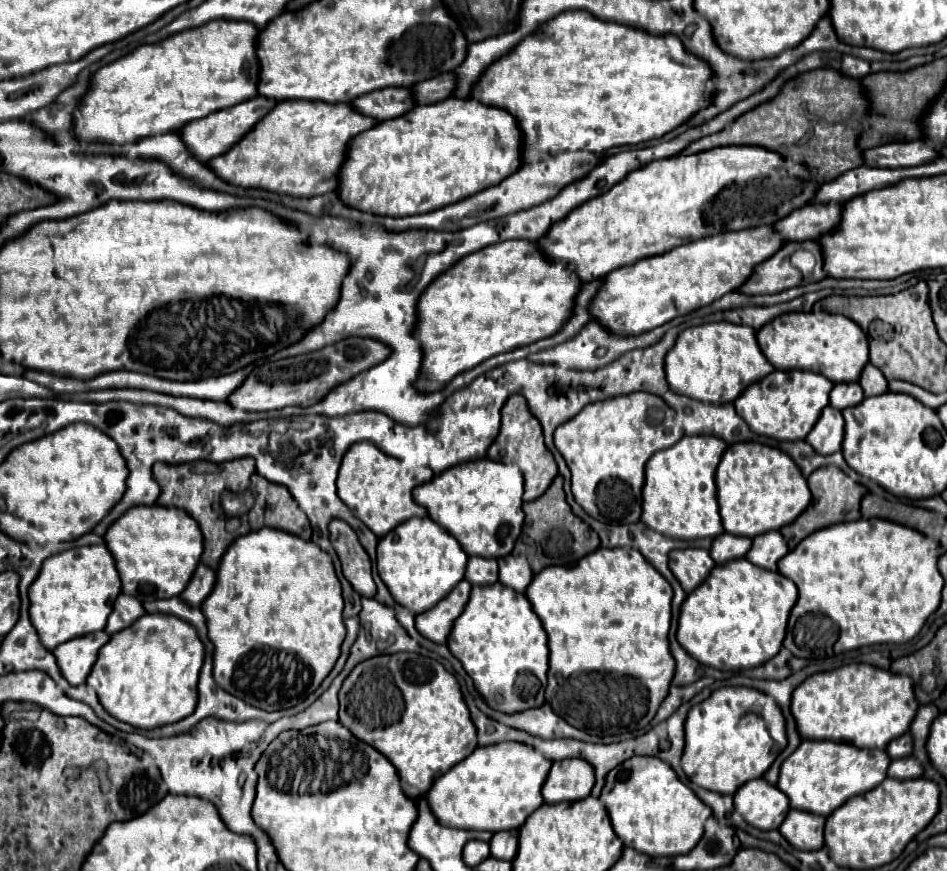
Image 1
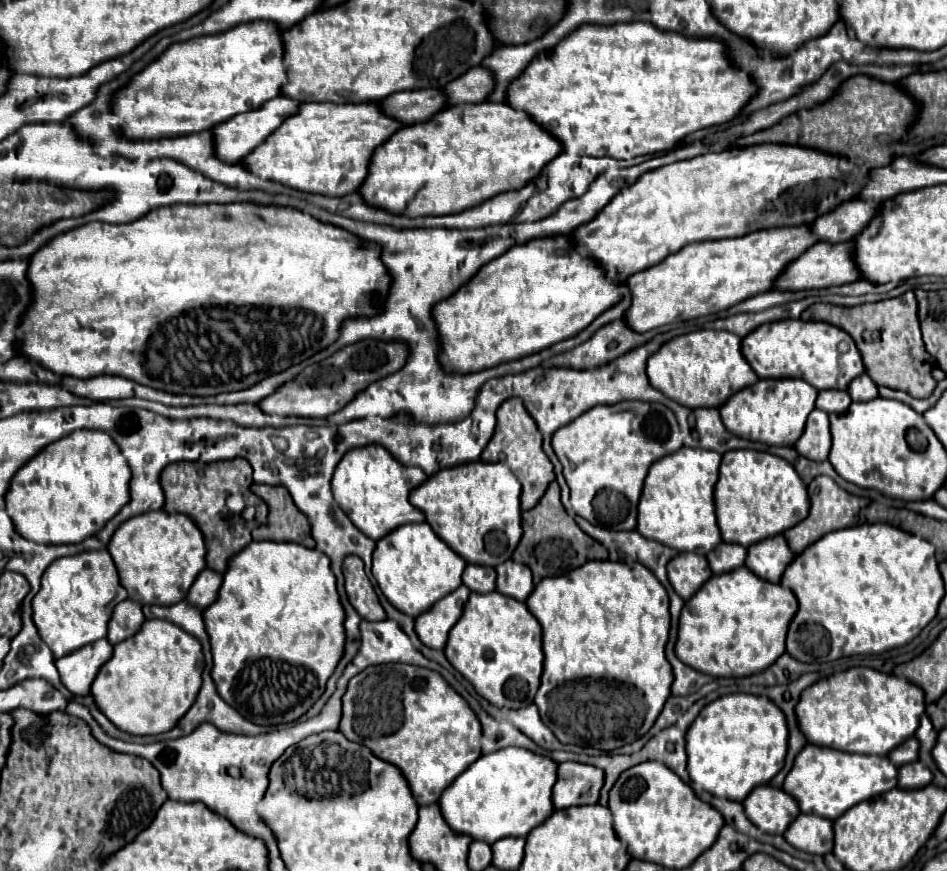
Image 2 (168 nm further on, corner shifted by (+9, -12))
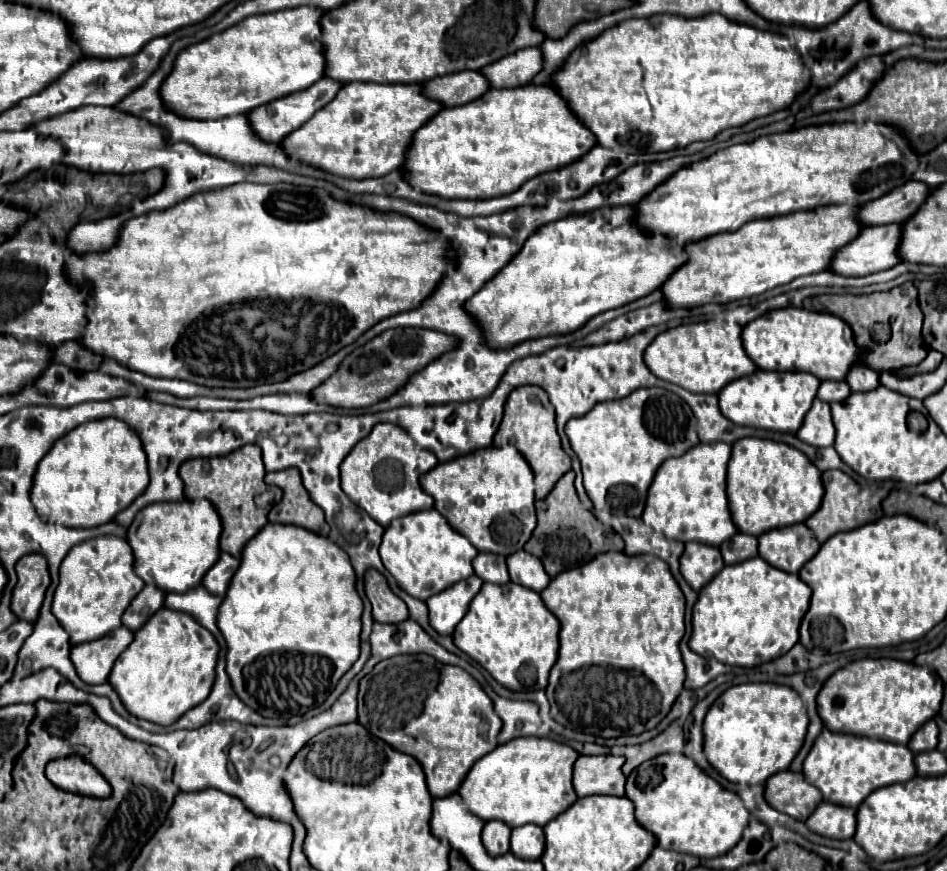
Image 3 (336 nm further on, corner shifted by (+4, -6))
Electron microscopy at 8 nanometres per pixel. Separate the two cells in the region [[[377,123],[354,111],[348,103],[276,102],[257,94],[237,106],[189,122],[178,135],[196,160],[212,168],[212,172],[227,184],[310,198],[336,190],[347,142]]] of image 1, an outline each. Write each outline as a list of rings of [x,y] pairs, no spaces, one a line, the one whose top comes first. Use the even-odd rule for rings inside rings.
[[[257,94],[252,99],[237,104],[237,106],[228,107],[202,119],[189,122],[188,126],[184,126],[179,130],[178,135],[196,160],[200,160],[200,163],[207,165],[207,161],[210,161],[213,157],[218,157],[218,155],[229,151],[238,139],[242,139],[243,135],[251,131],[262,116],[267,114],[275,104],[274,99],[266,99],[266,97]]]
[[[278,101],[229,151],[213,157],[207,165],[235,187],[263,189],[294,198],[324,195],[336,190],[347,142],[377,123],[354,111],[348,103]]]

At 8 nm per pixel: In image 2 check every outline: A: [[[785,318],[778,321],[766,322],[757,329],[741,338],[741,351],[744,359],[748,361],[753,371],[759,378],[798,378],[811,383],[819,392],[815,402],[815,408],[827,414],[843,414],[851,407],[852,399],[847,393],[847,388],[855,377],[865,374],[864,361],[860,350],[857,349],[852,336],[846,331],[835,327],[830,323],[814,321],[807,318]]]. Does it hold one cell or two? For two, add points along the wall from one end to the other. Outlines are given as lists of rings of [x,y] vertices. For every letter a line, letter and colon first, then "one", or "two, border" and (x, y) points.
A: two, border (846, 390), (820, 389), (818, 391)

